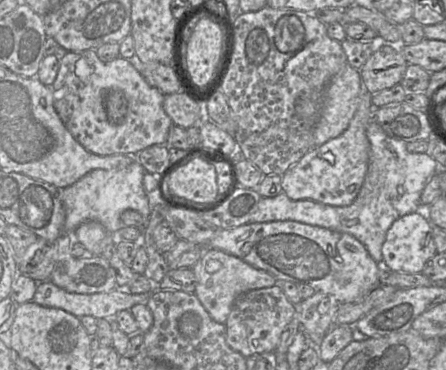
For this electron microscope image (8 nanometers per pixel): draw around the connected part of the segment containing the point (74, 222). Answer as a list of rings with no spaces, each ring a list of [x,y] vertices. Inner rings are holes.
[[[134,159],[126,167],[121,169],[95,169],[74,184],[60,189],[60,199],[65,209],[64,233],[73,231],[87,221],[99,222],[109,233],[114,233],[123,226],[120,215],[125,210],[137,211],[145,220],[150,215],[149,195],[144,190],[143,166]]]

